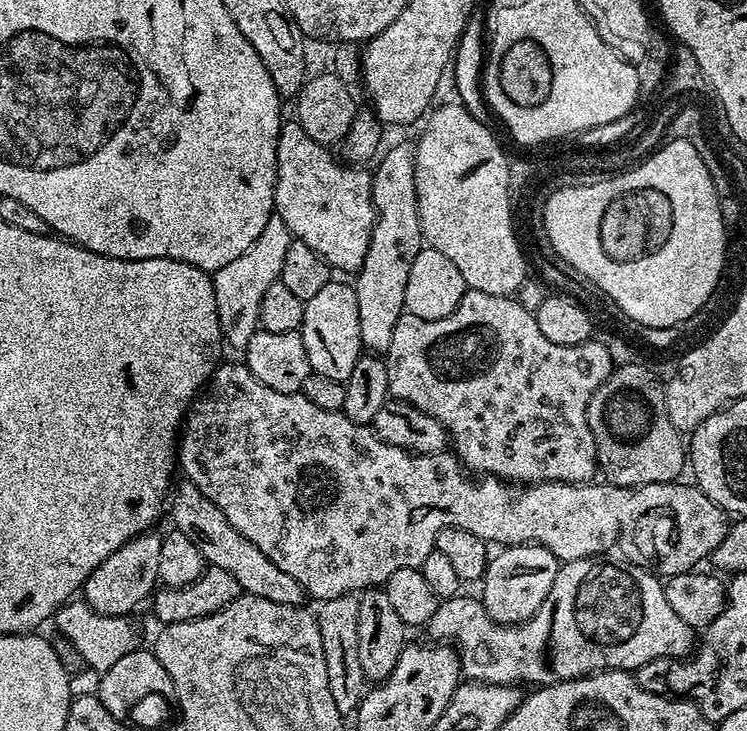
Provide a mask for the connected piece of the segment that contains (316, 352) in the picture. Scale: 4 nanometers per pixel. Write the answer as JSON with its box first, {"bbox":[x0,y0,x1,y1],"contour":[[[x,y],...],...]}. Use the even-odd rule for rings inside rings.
{"bbox":[298,278,362,380],"contour":[[[339,278],[329,280],[314,298],[304,301],[304,320],[298,331],[306,346],[312,371],[326,374],[326,378],[347,380],[350,370],[354,370],[354,362],[358,362],[362,355],[355,287],[351,283],[343,284]]]}

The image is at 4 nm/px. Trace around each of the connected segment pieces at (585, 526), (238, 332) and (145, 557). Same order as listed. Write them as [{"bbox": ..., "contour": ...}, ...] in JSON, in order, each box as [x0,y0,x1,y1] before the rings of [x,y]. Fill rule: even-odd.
[{"bbox":[178,362,730,602],"contour":[[[243,362],[221,363],[212,373],[212,379],[204,385],[202,391],[193,400],[182,425],[182,435],[178,440],[178,464],[182,472],[184,468],[183,475],[187,480],[194,482],[194,486],[198,486],[198,490],[202,490],[202,494],[206,494],[206,498],[210,498],[210,502],[214,502],[214,506],[218,506],[218,510],[222,510],[222,514],[226,514],[226,522],[230,522],[230,526],[234,526],[234,530],[238,530],[238,534],[250,538],[250,542],[254,542],[254,546],[258,546],[258,550],[262,550],[262,554],[266,554],[266,558],[270,558],[270,562],[274,562],[274,566],[278,566],[278,570],[286,570],[286,574],[290,574],[290,578],[294,578],[294,582],[303,586],[305,593],[311,599],[313,596],[316,602],[349,594],[359,594],[369,588],[382,586],[390,578],[390,574],[395,574],[396,571],[403,568],[420,569],[422,562],[426,562],[426,554],[433,552],[436,547],[438,530],[446,530],[450,526],[470,530],[470,534],[478,534],[478,538],[482,538],[492,546],[540,544],[546,550],[554,553],[557,560],[561,562],[600,558],[611,553],[608,551],[620,544],[620,552],[624,555],[621,557],[627,563],[636,564],[639,568],[646,568],[661,578],[667,578],[674,574],[693,571],[699,565],[696,564],[699,560],[707,561],[711,557],[712,551],[718,546],[718,542],[722,542],[722,538],[726,538],[730,523],[724,509],[719,508],[710,498],[706,498],[703,490],[692,482],[688,482],[688,484],[680,484],[681,482],[643,484],[637,488],[619,488],[618,485],[607,482],[586,484],[546,482],[545,484],[517,486],[498,476],[481,475],[479,478],[473,478],[467,471],[462,470],[462,465],[455,455],[449,454],[447,451],[417,456],[416,453],[407,452],[398,446],[390,446],[381,436],[377,436],[369,425],[354,422],[349,416],[344,415],[343,411],[322,410],[318,406],[314,406],[314,402],[310,402],[310,398],[306,398],[300,392],[282,394],[278,390],[270,390],[270,386],[262,386],[262,382],[258,382],[258,378],[254,378],[254,374],[250,374],[247,364]]]},{"bbox":[211,214,293,349],"contour":[[[273,214],[269,216],[262,234],[258,234],[258,238],[250,242],[250,250],[246,250],[246,254],[238,254],[234,262],[211,273],[214,302],[218,306],[218,322],[224,335],[223,341],[229,349],[244,349],[252,335],[260,328],[262,298],[266,290],[270,290],[270,286],[278,283],[286,250],[290,250],[293,239],[286,222],[282,222],[280,216]]]},{"bbox":[82,531,162,616],"contour":[[[155,531],[143,532],[141,536],[130,538],[126,546],[118,546],[102,566],[86,578],[82,585],[82,599],[89,604],[95,612],[103,616],[127,616],[133,615],[132,611],[140,603],[147,601],[157,591],[160,575],[158,574],[158,562],[162,551],[160,536]]]}]

